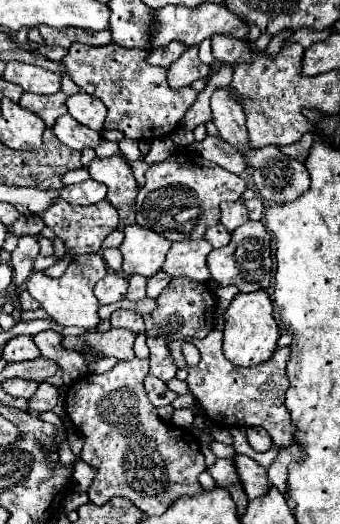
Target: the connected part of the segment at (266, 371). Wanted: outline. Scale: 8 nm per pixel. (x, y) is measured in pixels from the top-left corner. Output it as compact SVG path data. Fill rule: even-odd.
M213 329L205 339L189 339L201 353L201 361L195 367L189 367L181 345L183 341L173 341L171 353L175 359L175 365L179 369L187 369L187 385L191 387L191 393L199 405L199 409L205 413L207 419L211 419L217 427L229 429L229 427L263 427L273 443L277 447L291 447L297 445L295 433L297 427L291 421L291 415L285 407L285 391L289 389L289 381L285 375L285 365L291 357L289 347L281 347L275 351L275 355L255 367L237 367L223 355L223 343L221 343L221 331Z

